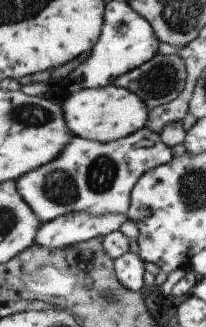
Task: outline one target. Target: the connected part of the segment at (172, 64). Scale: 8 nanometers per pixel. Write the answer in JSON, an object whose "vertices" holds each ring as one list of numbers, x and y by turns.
{"vertices":[[159,52,148,63,113,84,138,94,152,110,179,99,187,81,188,70,183,58,178,54,162,55]]}

